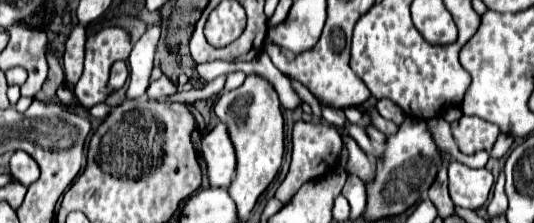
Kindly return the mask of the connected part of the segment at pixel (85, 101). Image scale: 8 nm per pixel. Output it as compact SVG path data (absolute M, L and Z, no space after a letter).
M110 27L88 37L84 73L74 87L82 107L94 107L108 97L108 71L114 61L130 55L130 37L124 29Z

